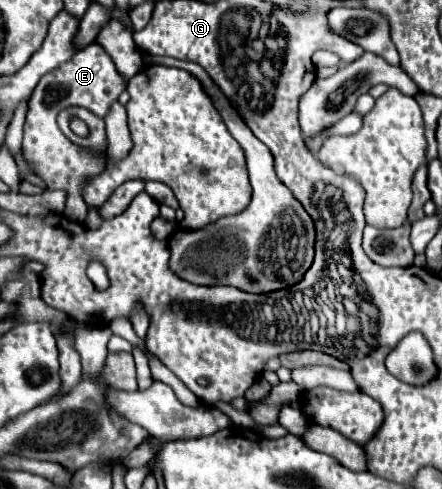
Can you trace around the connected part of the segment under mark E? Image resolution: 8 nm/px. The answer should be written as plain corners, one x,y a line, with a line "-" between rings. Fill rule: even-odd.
89,44
83,50
77,50
65,66
57,66
57,70
51,70
41,78
41,82
35,86
33,96
29,98
29,110
25,120
25,136
23,136
23,150
25,156
35,164
37,174
47,182
49,190
65,190
67,202
65,202
65,218
73,218
73,222
85,222
87,218
87,204
81,198
81,180
95,176
99,172
99,162
89,156
85,150
81,150
77,144
65,138
65,134
57,126
57,116
61,110
69,106
81,106
89,112
105,118
111,104
119,98
119,94
125,90
125,82
121,74
117,72
111,56
97,44

